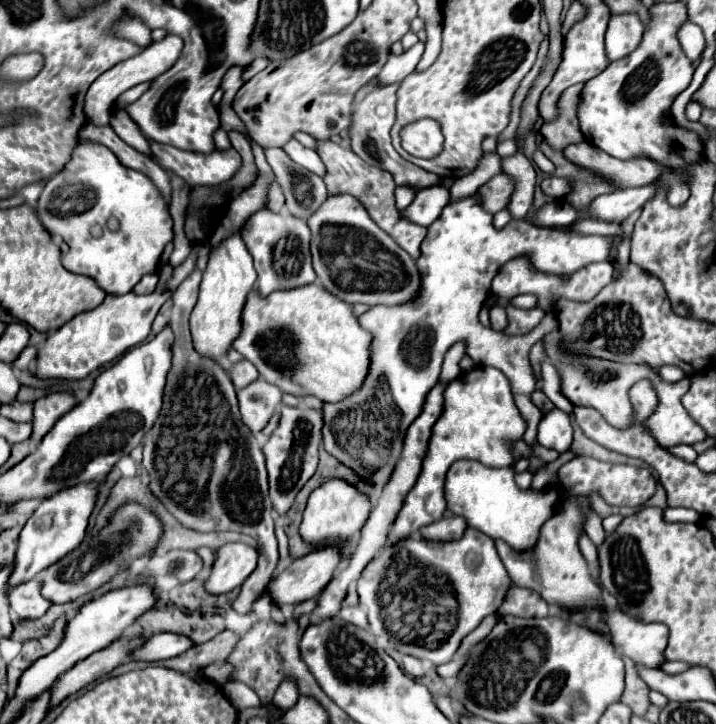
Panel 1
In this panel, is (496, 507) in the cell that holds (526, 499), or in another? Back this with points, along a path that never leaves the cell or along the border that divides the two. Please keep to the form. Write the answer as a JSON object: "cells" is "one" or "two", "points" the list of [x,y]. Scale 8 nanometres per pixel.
{"cells":"one","points":[[511,498]]}

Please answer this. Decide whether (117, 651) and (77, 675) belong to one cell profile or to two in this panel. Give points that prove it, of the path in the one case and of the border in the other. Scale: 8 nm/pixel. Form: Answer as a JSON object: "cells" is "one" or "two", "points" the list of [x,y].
{"cells":"one","points":[[97,667]]}

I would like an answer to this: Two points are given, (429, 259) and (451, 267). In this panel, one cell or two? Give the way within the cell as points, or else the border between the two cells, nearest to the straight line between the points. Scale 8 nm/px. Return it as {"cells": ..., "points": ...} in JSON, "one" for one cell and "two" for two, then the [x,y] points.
{"cells":"one","points":[[440,265]]}

